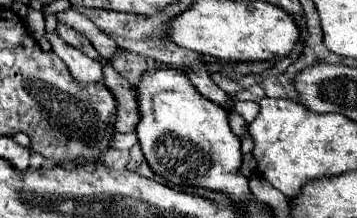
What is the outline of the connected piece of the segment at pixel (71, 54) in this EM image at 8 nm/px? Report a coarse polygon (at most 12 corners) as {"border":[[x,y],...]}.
{"border":[[56,31],[44,37],[76,81],[102,79],[100,61],[64,43]]}

